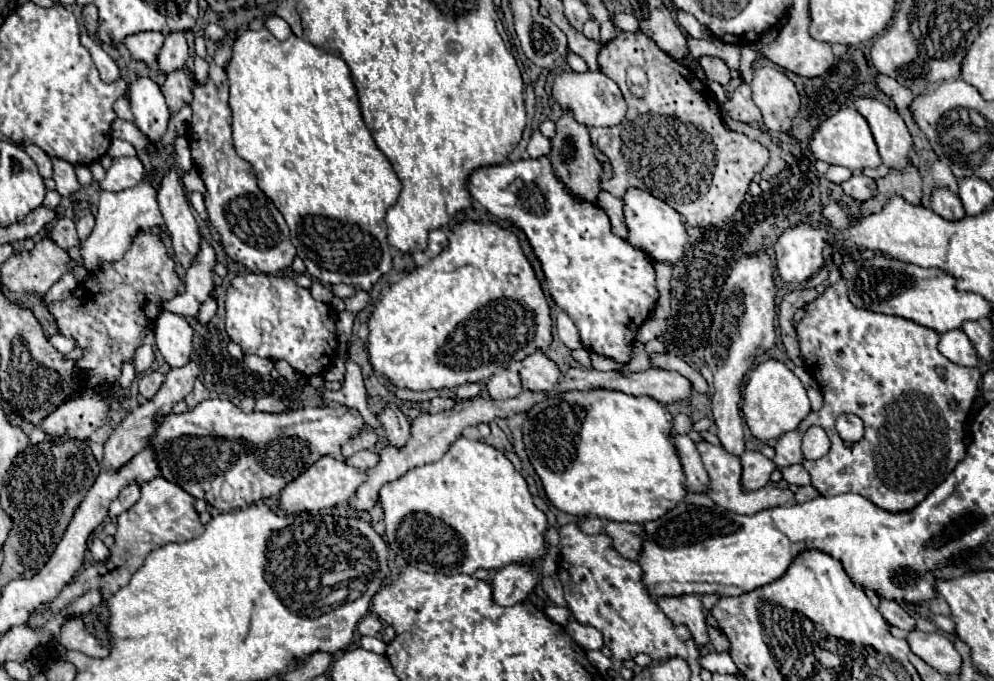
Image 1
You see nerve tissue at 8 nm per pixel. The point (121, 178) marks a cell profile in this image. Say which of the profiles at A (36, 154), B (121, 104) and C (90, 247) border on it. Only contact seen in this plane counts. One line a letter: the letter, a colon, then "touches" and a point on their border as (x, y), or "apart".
A: apart
B: apart
C: touches (124, 189)

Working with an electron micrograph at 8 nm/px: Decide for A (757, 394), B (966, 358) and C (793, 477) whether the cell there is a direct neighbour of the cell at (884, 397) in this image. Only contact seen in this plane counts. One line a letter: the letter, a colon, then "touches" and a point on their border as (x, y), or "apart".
A: touches (792, 429)
B: touches (949, 359)
C: touches (803, 467)

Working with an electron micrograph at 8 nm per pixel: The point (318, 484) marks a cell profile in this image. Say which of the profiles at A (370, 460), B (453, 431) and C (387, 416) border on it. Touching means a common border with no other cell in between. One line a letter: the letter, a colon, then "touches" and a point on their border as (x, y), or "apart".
A: touches (354, 465)
B: touches (359, 486)
C: apart

